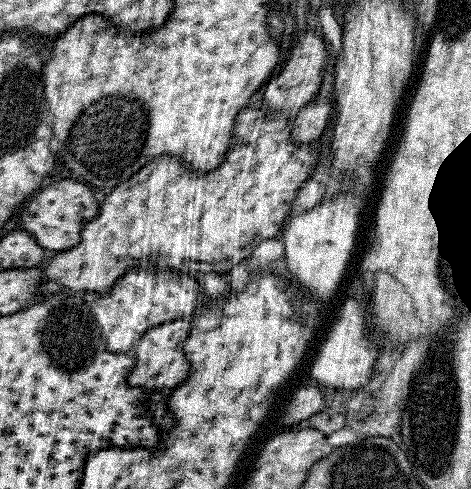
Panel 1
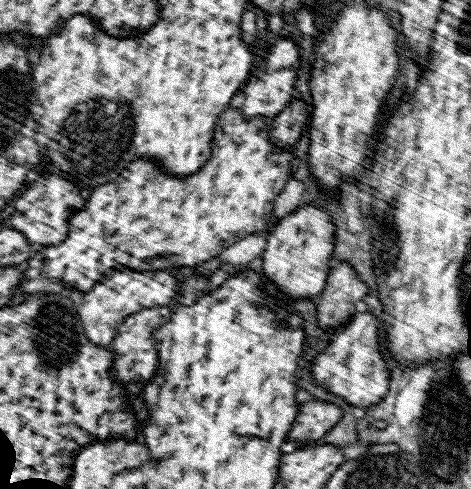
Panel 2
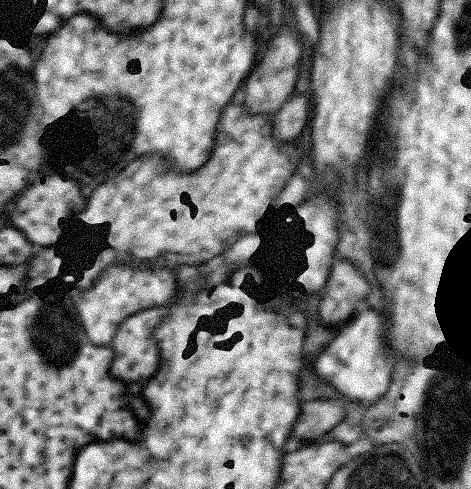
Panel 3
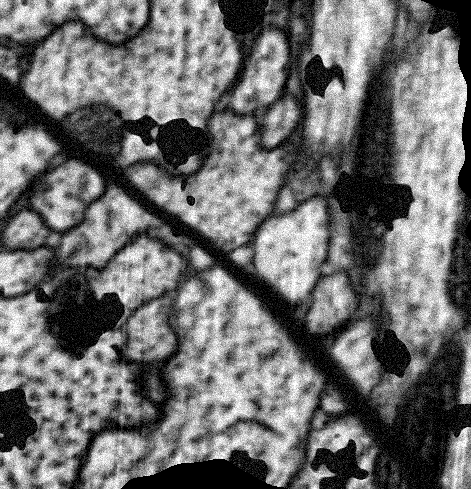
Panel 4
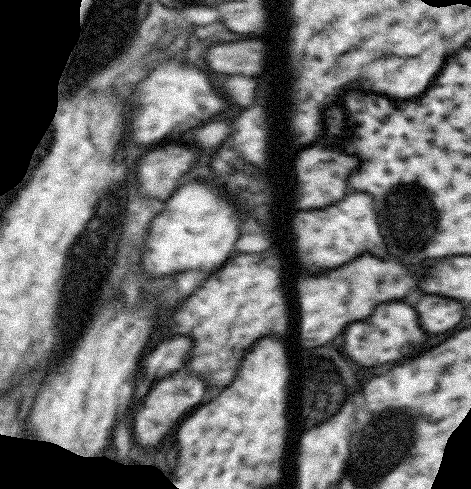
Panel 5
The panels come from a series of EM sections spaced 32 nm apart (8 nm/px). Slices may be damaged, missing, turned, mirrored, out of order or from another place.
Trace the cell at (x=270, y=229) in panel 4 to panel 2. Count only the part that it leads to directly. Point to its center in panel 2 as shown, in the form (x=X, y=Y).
(x=296, y=259)

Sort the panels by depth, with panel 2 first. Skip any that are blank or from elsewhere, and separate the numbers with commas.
2, 3, 1, 5, 4

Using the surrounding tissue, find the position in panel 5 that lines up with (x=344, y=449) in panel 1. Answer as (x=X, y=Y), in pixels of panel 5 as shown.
(x=208, y=4)

